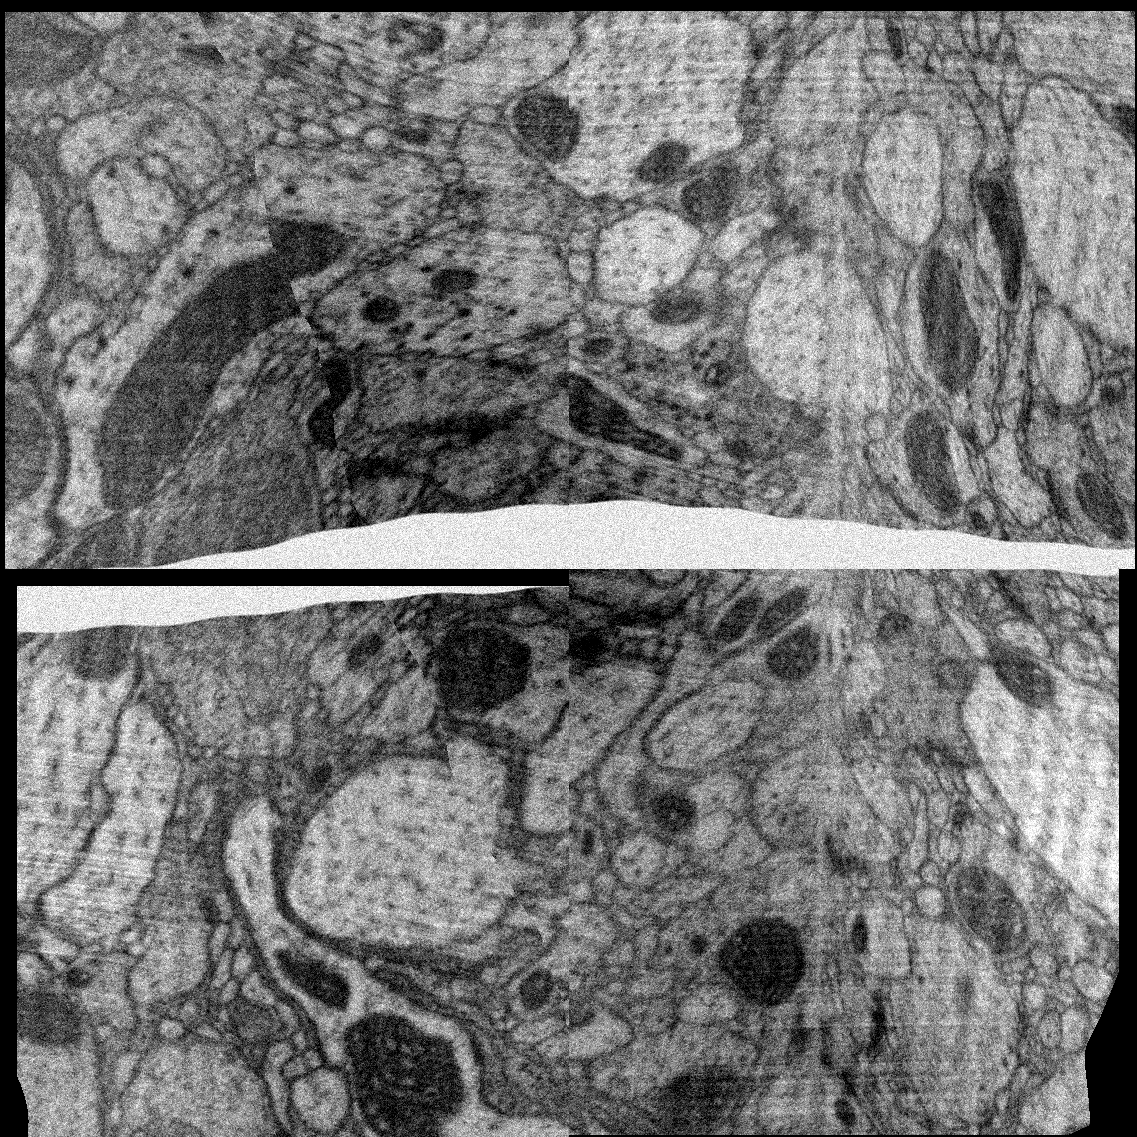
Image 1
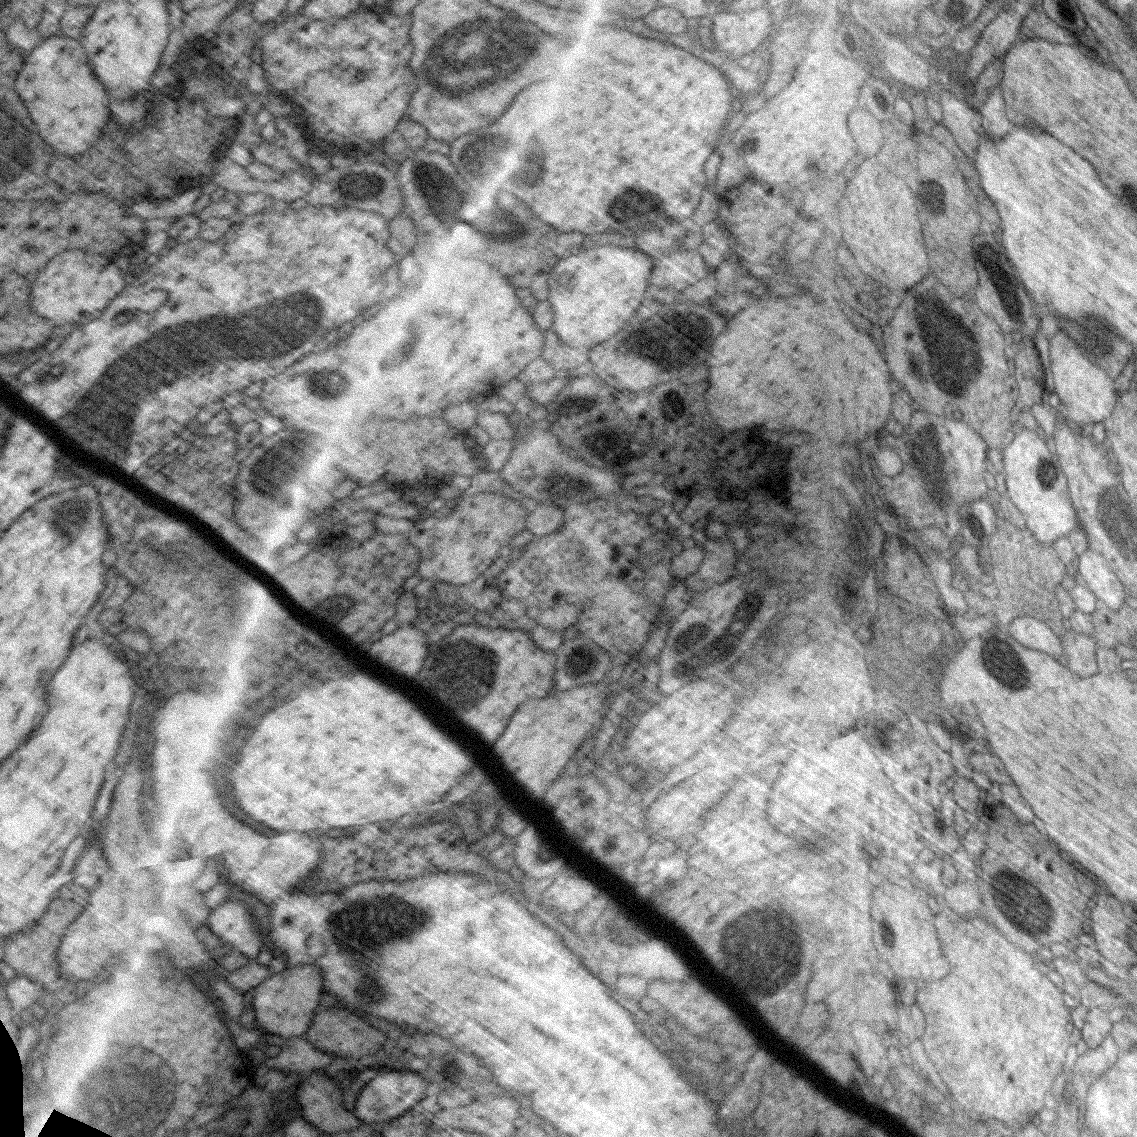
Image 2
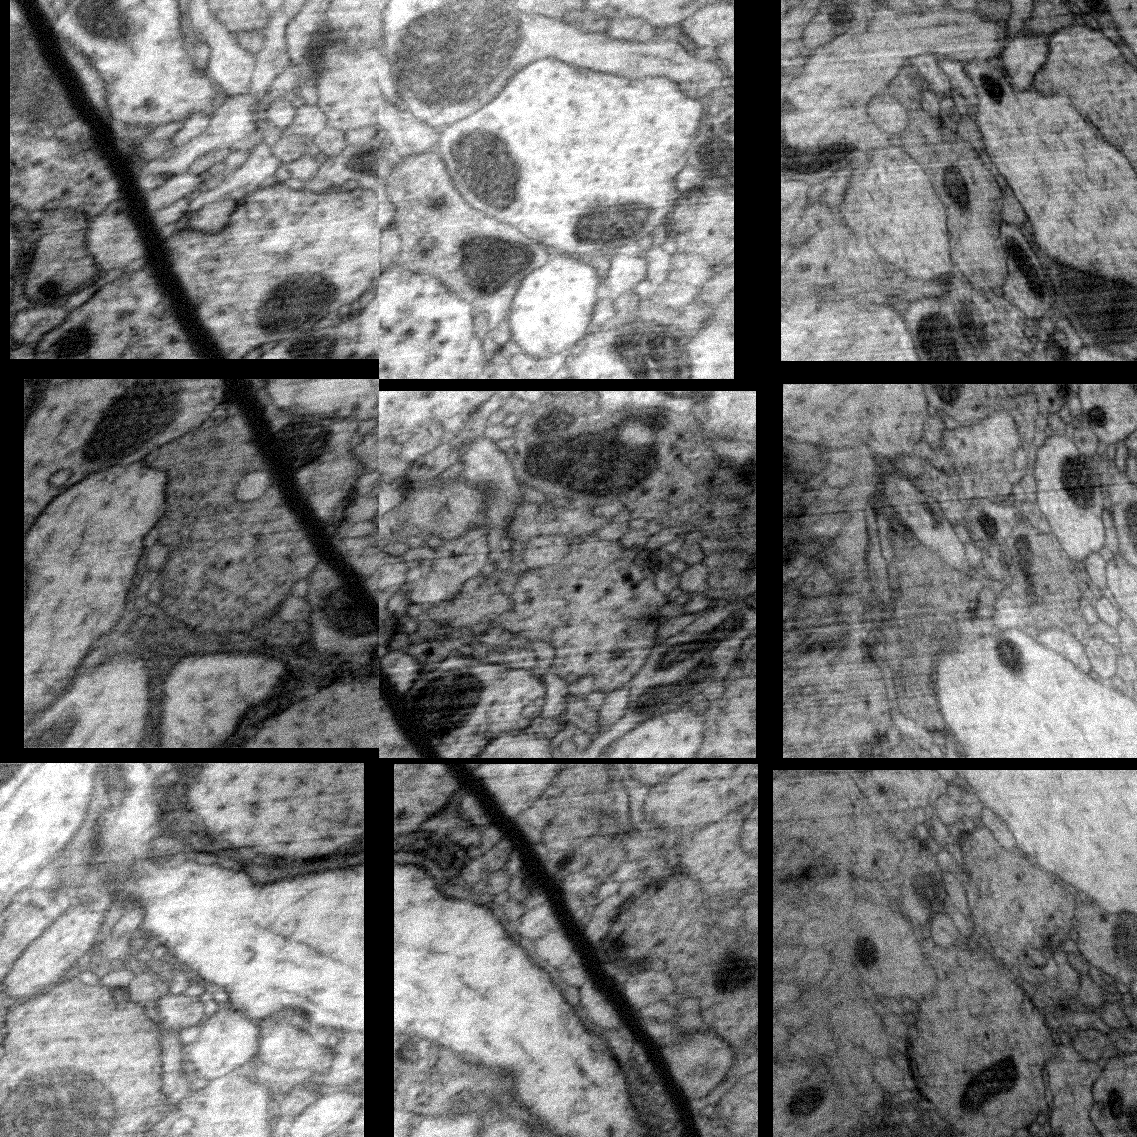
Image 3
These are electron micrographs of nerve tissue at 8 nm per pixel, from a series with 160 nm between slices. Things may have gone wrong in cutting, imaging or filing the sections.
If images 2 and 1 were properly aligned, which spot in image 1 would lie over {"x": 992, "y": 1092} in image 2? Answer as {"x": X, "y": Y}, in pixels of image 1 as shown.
{"x": 949, "y": 1095}

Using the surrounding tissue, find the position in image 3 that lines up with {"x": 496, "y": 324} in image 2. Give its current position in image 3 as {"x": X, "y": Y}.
{"x": 478, "y": 331}

